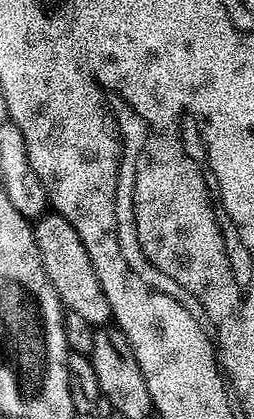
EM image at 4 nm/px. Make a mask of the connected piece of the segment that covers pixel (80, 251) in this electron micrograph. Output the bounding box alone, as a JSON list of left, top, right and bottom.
[33,211,111,326]

